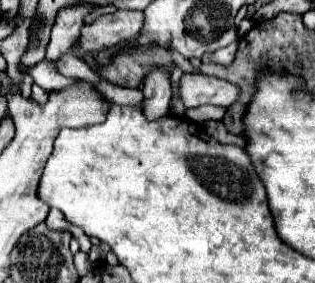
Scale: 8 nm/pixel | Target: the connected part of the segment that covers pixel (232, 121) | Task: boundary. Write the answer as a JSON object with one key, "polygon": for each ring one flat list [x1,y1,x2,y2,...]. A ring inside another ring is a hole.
{"polygon":[[232,105,226,109,226,115,224,115,224,125,230,133,234,135,240,135,242,133,242,127,240,127,240,119,242,119,242,113,246,111,246,105]]}

